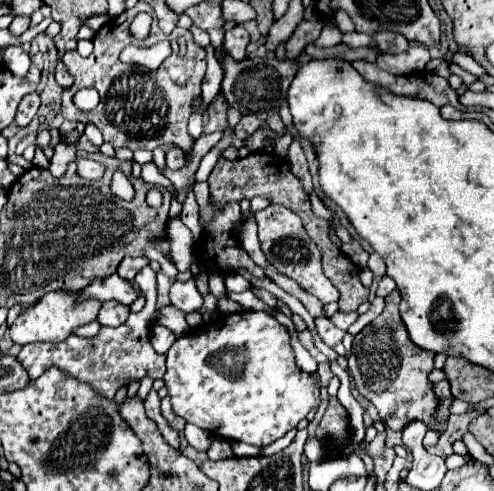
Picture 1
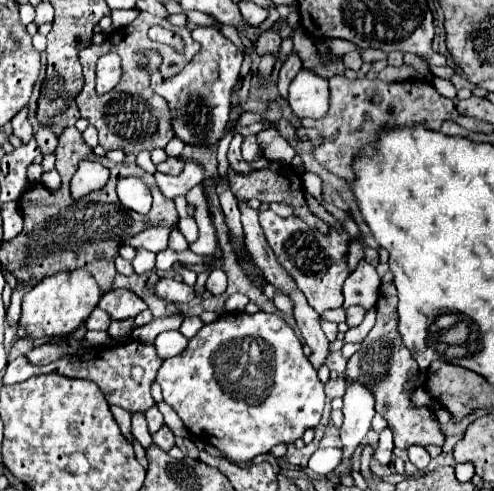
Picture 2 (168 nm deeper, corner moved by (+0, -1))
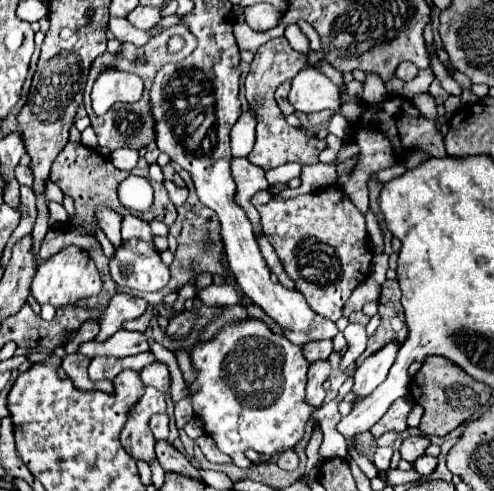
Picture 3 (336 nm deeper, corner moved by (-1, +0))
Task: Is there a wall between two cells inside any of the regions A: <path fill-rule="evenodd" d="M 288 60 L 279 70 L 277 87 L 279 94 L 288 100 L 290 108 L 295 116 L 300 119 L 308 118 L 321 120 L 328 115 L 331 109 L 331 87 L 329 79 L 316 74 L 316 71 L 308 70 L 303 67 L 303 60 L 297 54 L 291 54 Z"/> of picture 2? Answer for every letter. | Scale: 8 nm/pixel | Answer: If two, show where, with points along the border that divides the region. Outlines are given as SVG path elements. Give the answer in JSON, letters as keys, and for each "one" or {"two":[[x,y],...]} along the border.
{"A":{"two":[[303,67],[291,79],[288,85],[287,98]]}}

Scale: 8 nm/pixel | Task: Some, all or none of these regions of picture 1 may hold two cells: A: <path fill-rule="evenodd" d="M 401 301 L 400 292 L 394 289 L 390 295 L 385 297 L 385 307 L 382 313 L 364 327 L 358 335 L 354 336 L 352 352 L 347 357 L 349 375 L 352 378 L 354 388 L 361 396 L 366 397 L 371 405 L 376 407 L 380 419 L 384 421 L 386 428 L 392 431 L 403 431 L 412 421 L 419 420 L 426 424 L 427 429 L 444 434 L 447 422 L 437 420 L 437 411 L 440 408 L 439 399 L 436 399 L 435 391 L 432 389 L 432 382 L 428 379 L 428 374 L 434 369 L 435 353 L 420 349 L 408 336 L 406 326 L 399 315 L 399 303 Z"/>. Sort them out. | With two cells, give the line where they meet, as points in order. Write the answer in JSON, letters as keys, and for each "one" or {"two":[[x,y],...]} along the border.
{"A":"one"}

